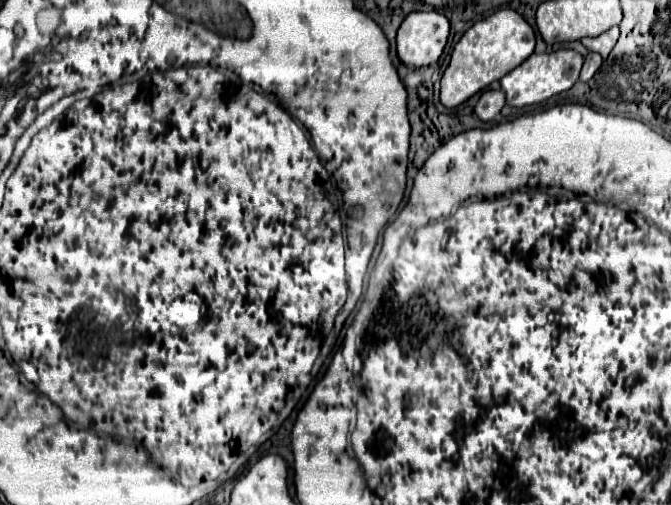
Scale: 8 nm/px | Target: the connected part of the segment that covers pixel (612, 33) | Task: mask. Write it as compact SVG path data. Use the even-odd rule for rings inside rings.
M613 26L613 28L609 28L607 32L603 32L601 36L595 36L595 38L581 38L581 44L583 44L587 50L597 52L597 54L601 54L603 58L607 58L609 52L613 50L617 38L619 38L619 28Z

